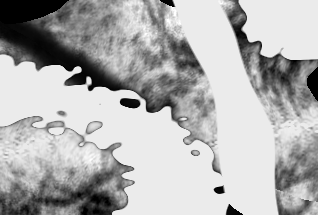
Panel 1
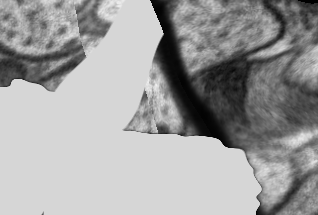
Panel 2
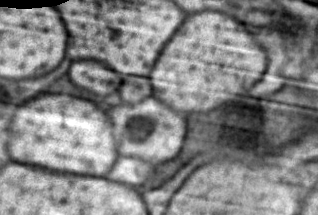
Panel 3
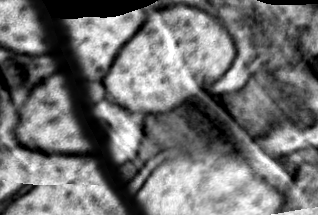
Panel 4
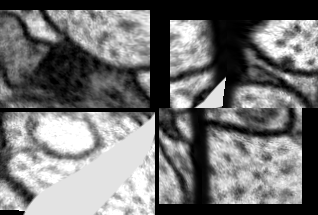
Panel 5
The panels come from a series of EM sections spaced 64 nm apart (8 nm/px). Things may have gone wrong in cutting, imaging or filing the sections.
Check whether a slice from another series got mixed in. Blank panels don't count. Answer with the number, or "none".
1

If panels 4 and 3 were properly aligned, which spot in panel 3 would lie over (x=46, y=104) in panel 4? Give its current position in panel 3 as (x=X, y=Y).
(x=33, y=125)

